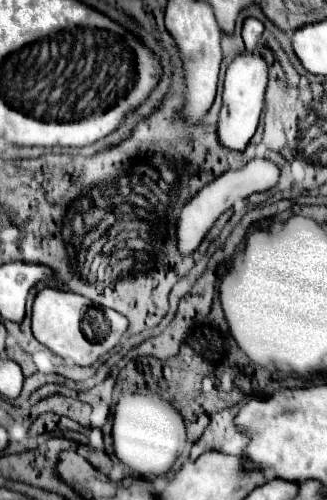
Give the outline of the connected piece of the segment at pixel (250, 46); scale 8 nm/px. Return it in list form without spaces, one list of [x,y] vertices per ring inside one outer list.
[[[247,18],[243,24],[243,42],[245,42],[247,52],[253,52],[257,48],[257,44],[259,44],[257,40],[261,34],[263,34],[263,24],[255,18]]]

